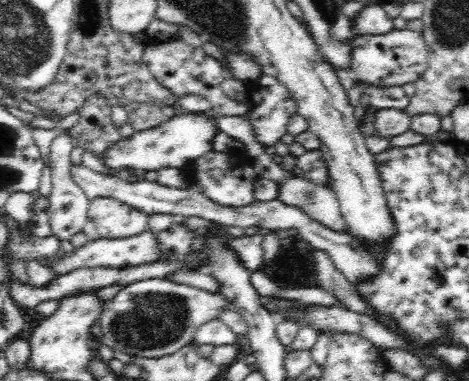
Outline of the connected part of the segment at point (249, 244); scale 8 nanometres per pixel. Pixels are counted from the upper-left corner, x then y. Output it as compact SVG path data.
M249 231L246 236L227 239L227 245L238 254L242 266L250 272L258 272L264 264L263 235Z

